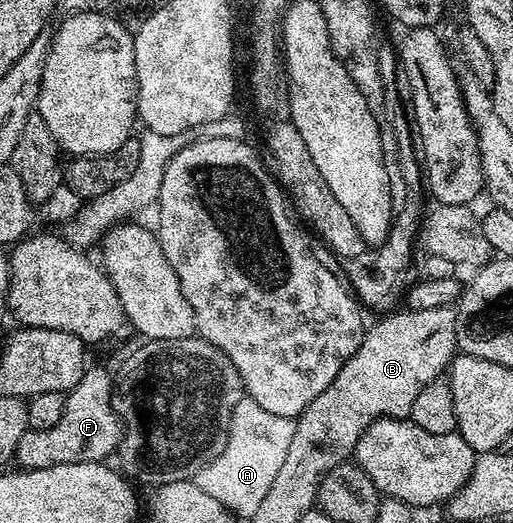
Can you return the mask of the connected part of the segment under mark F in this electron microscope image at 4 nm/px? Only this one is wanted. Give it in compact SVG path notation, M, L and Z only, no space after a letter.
M91 365L80 382L65 395L64 416L46 431L27 430L20 438L16 453L19 469L50 469L52 466L101 463L120 442L122 428L114 403L114 378L102 368Z

